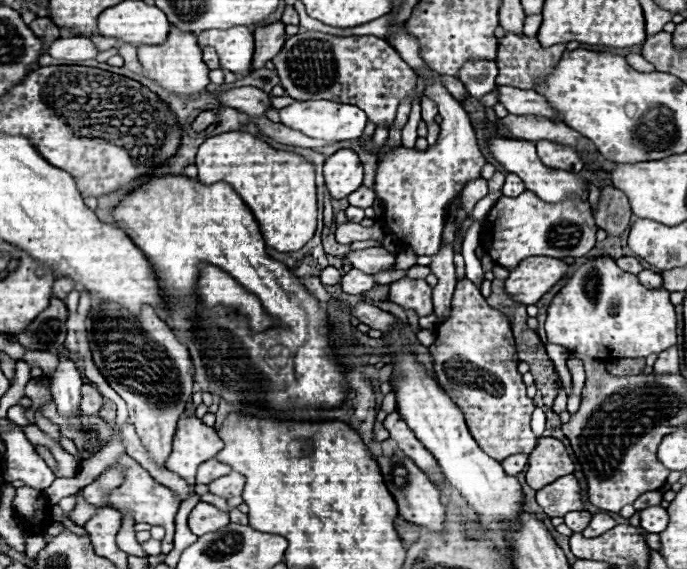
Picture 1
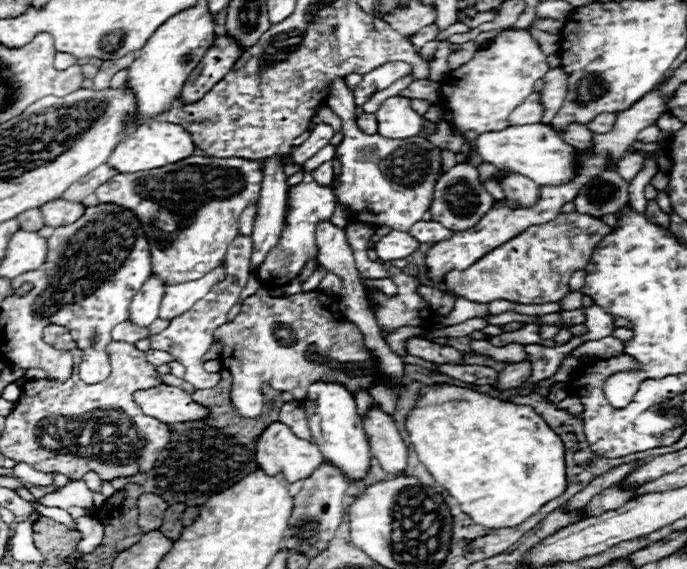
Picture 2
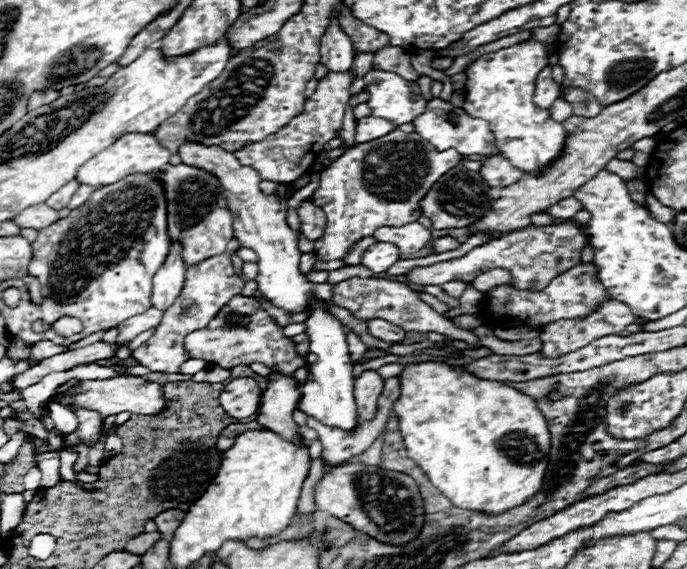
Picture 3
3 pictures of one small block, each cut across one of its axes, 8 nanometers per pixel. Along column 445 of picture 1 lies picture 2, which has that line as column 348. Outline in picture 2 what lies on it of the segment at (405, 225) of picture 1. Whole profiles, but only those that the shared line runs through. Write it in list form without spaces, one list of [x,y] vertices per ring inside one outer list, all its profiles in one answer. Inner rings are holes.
[[[344,78],[330,82],[326,106],[342,118],[344,140],[336,146],[336,156],[342,164],[340,176],[332,182],[336,202],[344,206],[348,220],[374,228],[390,226],[392,230],[408,232],[414,222],[420,222],[434,200],[434,184],[440,172],[440,148],[422,136],[392,140],[366,136],[354,118],[354,96]]]

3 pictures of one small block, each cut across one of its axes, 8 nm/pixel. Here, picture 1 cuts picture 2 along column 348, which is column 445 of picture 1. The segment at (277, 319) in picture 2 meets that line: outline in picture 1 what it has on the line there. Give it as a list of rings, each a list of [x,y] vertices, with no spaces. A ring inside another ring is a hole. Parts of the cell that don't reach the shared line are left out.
[[[464,278],[456,284],[452,296],[452,314],[446,322],[438,324],[436,342],[430,346],[430,352],[434,356],[434,372],[438,384],[442,384],[446,394],[460,406],[472,438],[490,458],[502,462],[512,454],[530,454],[536,448],[538,436],[530,428],[530,418],[536,404],[526,396],[526,386],[522,374],[518,372],[518,358],[510,324],[506,316],[486,304],[486,298],[470,280]]]

